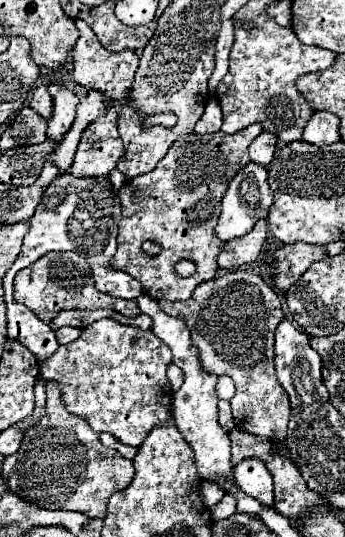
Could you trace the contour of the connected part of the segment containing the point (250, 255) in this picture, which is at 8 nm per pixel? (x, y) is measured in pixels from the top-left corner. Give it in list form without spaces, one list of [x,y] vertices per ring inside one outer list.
[[[259,219],[247,235],[235,237],[223,245],[221,253],[217,255],[219,267],[231,269],[231,267],[245,265],[259,259],[259,251],[261,251],[261,245],[265,243],[265,237],[267,237],[267,221]]]

